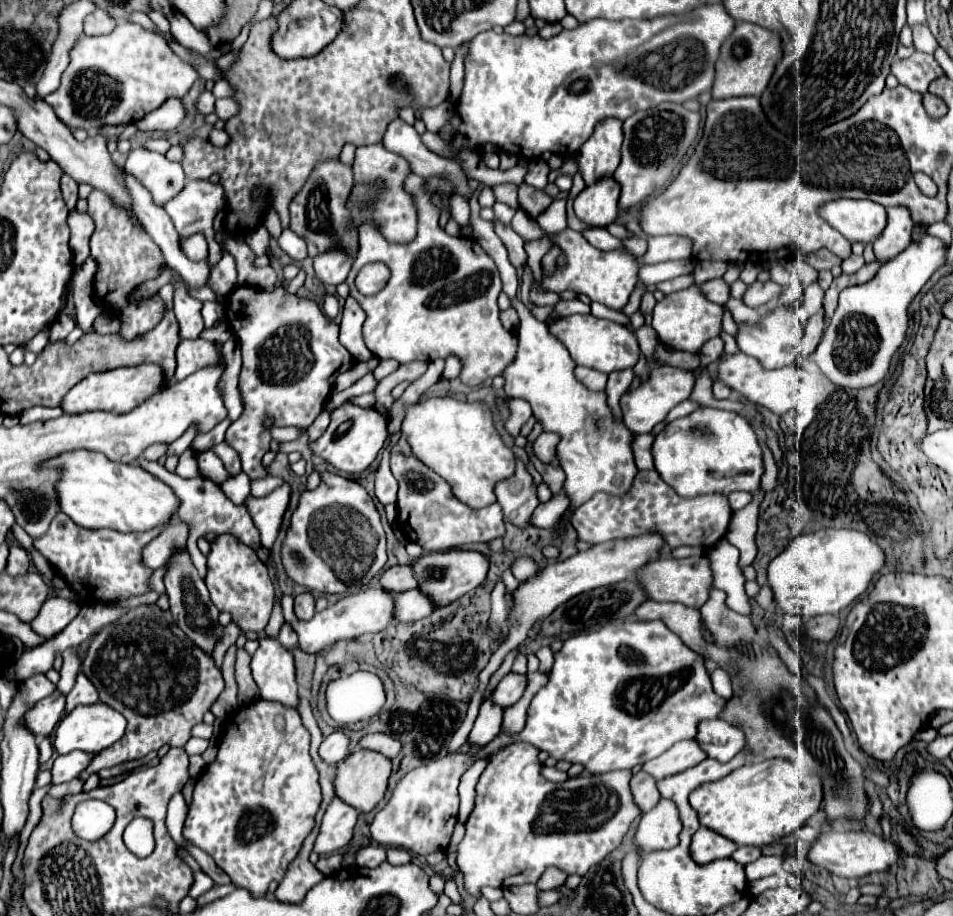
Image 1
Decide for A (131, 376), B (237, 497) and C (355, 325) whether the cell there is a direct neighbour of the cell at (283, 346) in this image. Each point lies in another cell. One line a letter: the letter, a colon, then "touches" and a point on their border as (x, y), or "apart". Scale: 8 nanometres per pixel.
A: apart
B: touches (246, 473)
C: touches (344, 345)

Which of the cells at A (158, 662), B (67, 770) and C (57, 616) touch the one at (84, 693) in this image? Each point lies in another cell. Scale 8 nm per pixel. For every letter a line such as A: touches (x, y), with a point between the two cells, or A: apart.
A: touches (91, 683)
B: apart
C: apart

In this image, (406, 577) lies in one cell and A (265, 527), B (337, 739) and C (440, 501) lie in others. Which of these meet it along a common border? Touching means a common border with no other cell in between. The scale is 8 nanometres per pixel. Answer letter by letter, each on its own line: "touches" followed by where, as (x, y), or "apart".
A: apart
B: apart
C: apart

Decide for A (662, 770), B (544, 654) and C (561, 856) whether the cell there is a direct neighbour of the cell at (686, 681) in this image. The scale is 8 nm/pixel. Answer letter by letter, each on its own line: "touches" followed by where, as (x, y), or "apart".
A: touches (667, 749)
B: touches (552, 664)
C: touches (608, 771)

